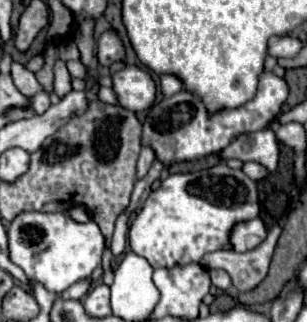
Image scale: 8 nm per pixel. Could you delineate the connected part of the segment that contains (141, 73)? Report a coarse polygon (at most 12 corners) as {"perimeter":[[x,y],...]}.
{"perimeter":[[127,66],[113,74],[119,104],[147,112],[157,96],[151,72]]}

